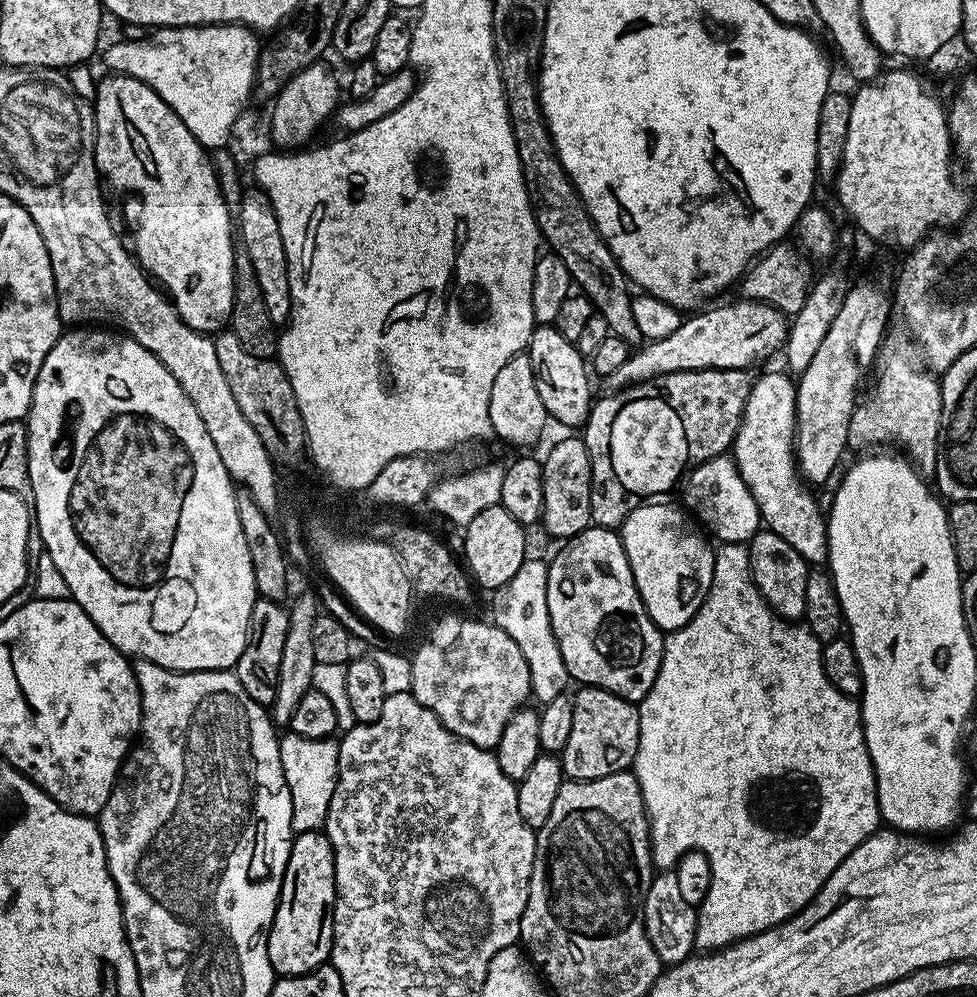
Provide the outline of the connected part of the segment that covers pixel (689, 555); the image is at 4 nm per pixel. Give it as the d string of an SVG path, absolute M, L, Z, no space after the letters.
M645 502L639 508L635 508L624 519L622 539L626 558L630 562L630 570L634 574L634 582L644 603L644 609L648 611L650 618L661 630L669 633L686 626L686 622L690 622L690 618L694 618L694 614L702 606L712 585L714 548L713 545L710 546L704 541L703 531L696 532L697 525L689 519L683 507L675 508L672 504L660 503L664 502Z

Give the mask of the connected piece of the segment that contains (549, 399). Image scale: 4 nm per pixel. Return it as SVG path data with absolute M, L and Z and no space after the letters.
M540 326L533 331L526 349L526 355L530 358L534 370L534 382L538 386L538 394L542 398L542 406L546 406L549 417L560 424L565 424L568 430L579 429L588 420L588 411L592 409L594 395L592 396L592 384L588 381L590 368L586 363L586 357L576 349L575 343L562 334L554 326Z

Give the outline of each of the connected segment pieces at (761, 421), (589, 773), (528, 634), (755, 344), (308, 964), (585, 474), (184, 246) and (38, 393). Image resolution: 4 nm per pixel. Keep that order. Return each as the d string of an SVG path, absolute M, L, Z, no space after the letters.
M768 372L753 379L752 393L730 455L750 494L754 494L754 502L758 502L760 519L767 531L786 538L809 565L820 566L828 558L826 512L807 492L796 466L796 386L791 375L781 372Z
M580 686L572 696L574 719L570 725L570 742L559 753L560 765L569 780L606 778L606 774L627 772L636 763L640 737L640 709L631 700L623 700L610 690Z
M525 559L524 565L514 574L510 582L501 588L495 589L496 601L492 604L494 623L502 629L514 642L518 642L518 650L526 658L530 666L530 686L532 696L541 705L552 701L554 698L565 695L570 677L566 666L562 662L562 654L558 650L558 642L550 626L550 614L546 606L546 586L548 585L548 564L545 561Z
M736 298L733 304L720 304L717 308L712 307L705 307L695 314L689 315L692 316L689 320L688 317L681 319L678 328L672 334L667 335L666 338L649 340L644 344L645 348L640 348L637 352L635 349L620 369L614 370L614 374L603 377L602 384L608 387L605 389L609 393L619 392L622 388L631 388L633 384L644 384L647 380L652 380L656 376L674 374L675 372L697 372L707 368L717 368L718 370L751 369L752 364L766 359L767 356L774 355L775 352L777 355L783 349L788 338L790 320L774 306L763 304L757 300Z
M323 831L302 832L293 839L280 901L268 932L270 966L277 977L301 976L325 963L332 954L332 911L336 905L336 875L332 843Z
M568 434L565 440L560 440L548 452L548 457L543 457L544 481L542 482L542 498L544 499L544 515L542 528L552 536L557 536L560 542L567 542L579 532L585 532L592 524L590 514L590 490L592 489L592 467L590 454L586 450L583 439L576 434Z
M108 74L105 77L105 80L97 86L96 100L94 99L94 111L96 114L96 170L106 181L107 187L109 184L110 187L117 188L120 192L133 192L136 195L137 202L140 203L140 209L137 210L136 217L132 220L131 251L134 253L140 267L148 273L149 277L162 285L163 291L170 297L172 305L175 306L176 312L182 318L182 322L186 322L186 326L190 326L195 332L205 334L219 333L232 319L237 249L232 248L232 240L234 244L234 216L224 200L213 161L210 159L206 149L194 138L194 134L190 134L190 130L186 130L182 118L178 118L178 114L174 114L174 110L170 110L170 106L166 106L166 102L162 102L162 98L158 98L158 94L154 94L154 90L150 90L150 86L138 82L138 78L130 78L129 76Z
M76 326L71 330L65 331L58 338L56 345L50 350L50 354L46 354L46 358L38 370L38 378L32 391L32 407L29 408L26 417L29 480L32 483L33 505L34 510L36 510L36 516L34 512L35 531L37 533L40 531L40 540L44 543L43 551L54 562L60 579L66 582L68 587L67 595L75 600L77 604L80 604L82 610L86 610L86 614L95 622L98 630L102 630L105 638L118 651L123 652L125 656L149 660L158 666L170 669L171 672L215 672L217 670L235 669L238 658L248 641L248 629L252 627L252 608L257 602L258 593L254 586L254 566L250 566L250 550L246 550L246 534L242 534L242 522L238 522L234 481L228 475L226 466L222 466L222 458L218 458L218 450L214 450L214 442L210 438L210 434L206 430L198 410L192 405L190 398L186 398L182 386L178 386L174 374L170 374L170 370L166 370L166 366L162 366L162 362L158 362L158 358L154 358L154 354L150 354L150 350L143 348L137 340L132 339L127 334L121 334L119 331L116 331L117 333L112 331L116 330L101 330L96 326Z

